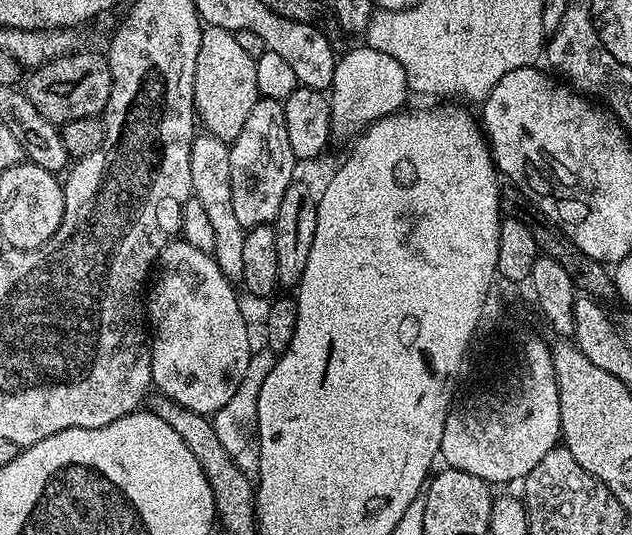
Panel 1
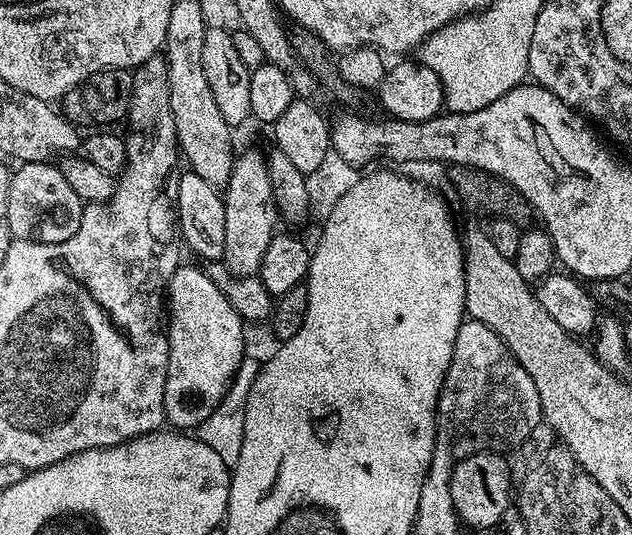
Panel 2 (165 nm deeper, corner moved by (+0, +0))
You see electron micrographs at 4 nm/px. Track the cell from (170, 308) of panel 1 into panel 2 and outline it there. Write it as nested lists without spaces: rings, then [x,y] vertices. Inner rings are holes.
[[[203,267],[177,268],[166,289],[166,331],[168,334],[168,365],[164,387],[164,418],[173,429],[196,430],[218,406],[232,384],[238,366],[244,361],[244,328],[246,321],[234,311],[222,290],[204,272]]]

